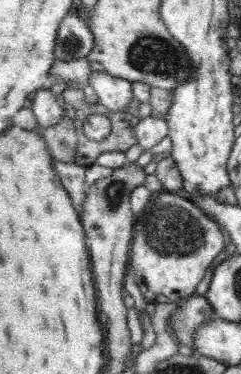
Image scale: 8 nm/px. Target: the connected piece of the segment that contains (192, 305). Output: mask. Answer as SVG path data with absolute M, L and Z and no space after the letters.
M196 293L188 295L184 299L184 303L178 305L178 308L172 313L170 321L171 327L182 344L179 351L187 353L189 356L199 356L191 345L191 337L197 327L212 315L215 314L207 303L206 297Z

